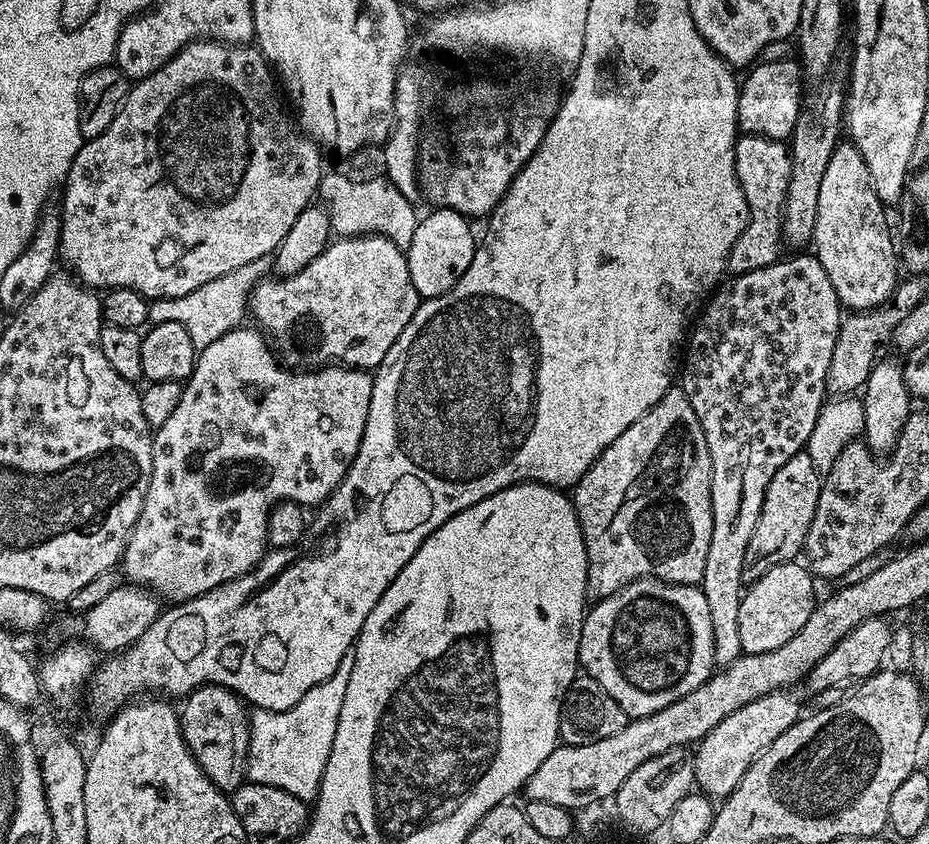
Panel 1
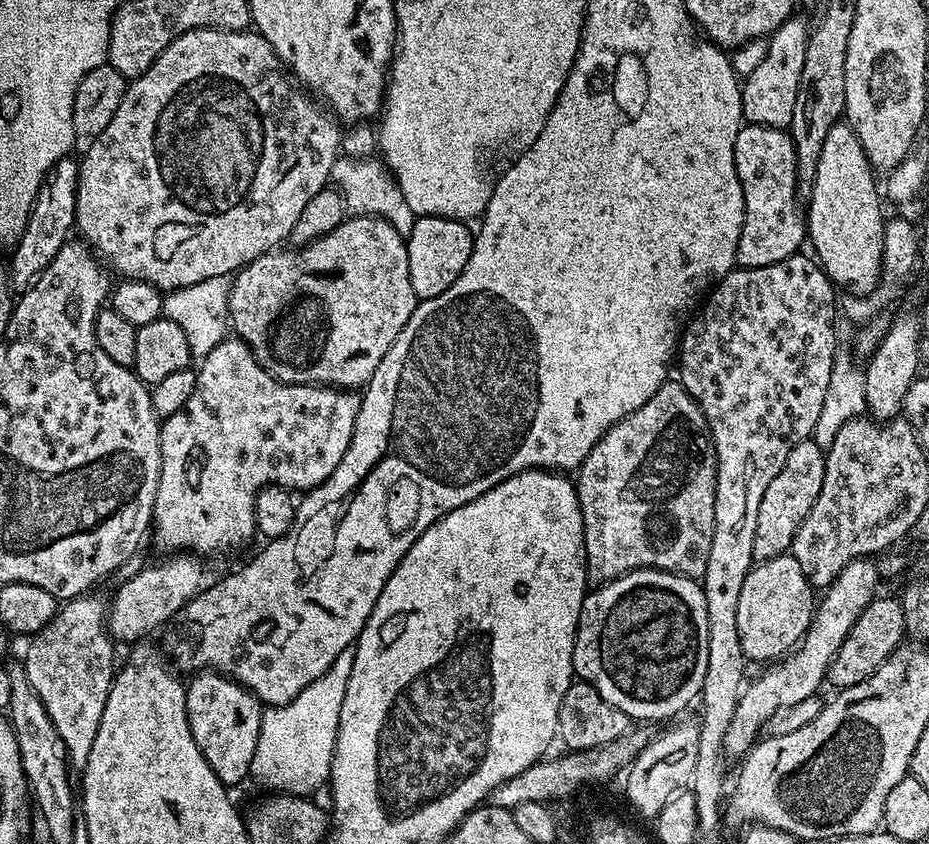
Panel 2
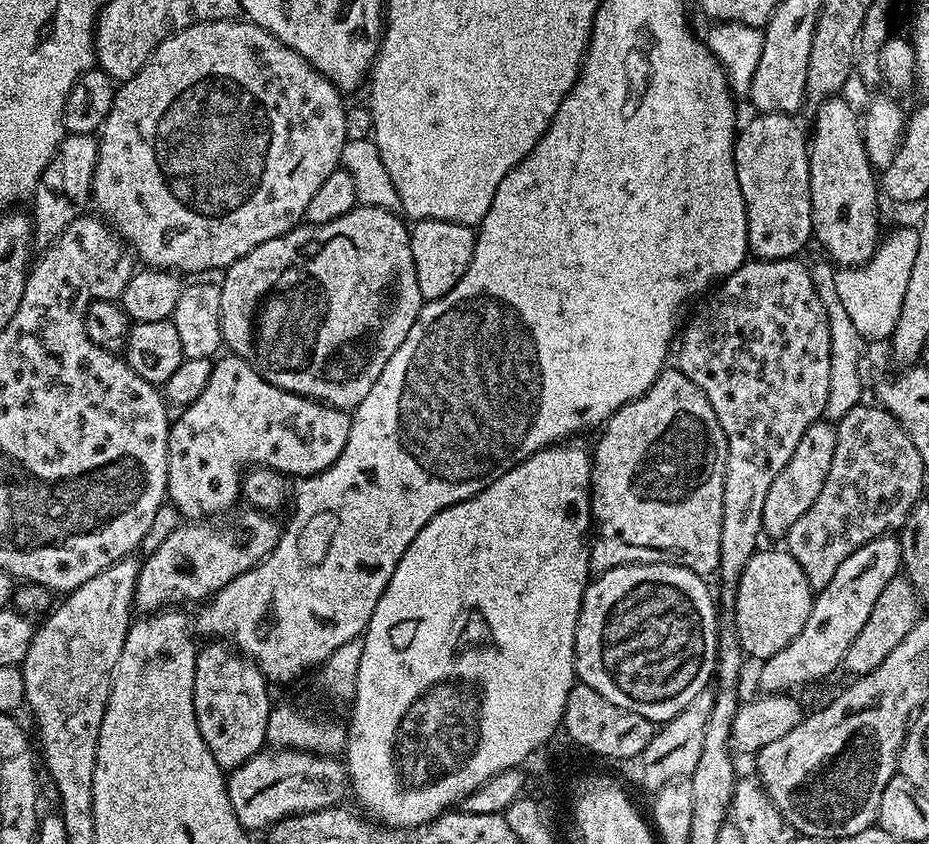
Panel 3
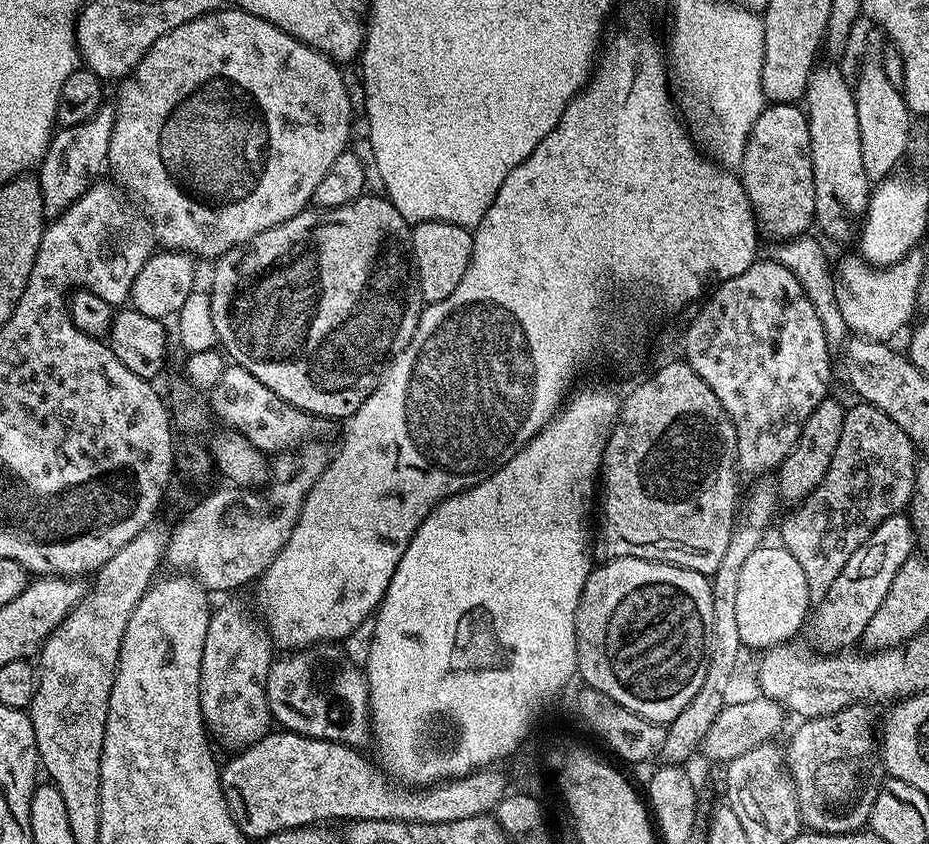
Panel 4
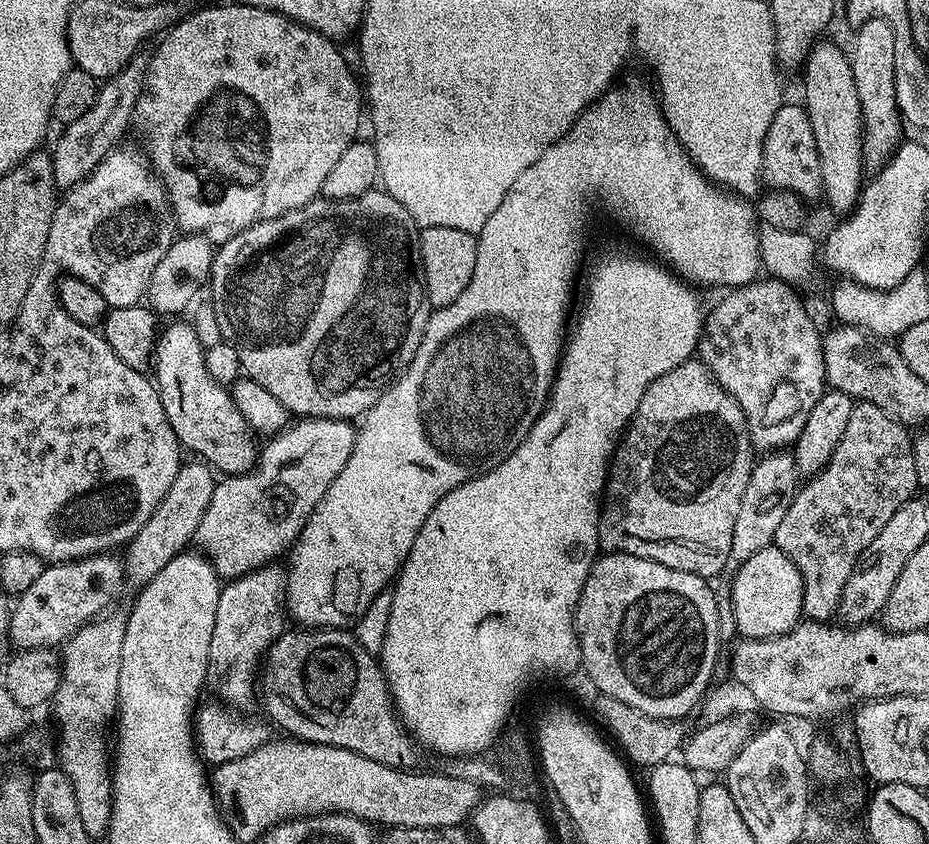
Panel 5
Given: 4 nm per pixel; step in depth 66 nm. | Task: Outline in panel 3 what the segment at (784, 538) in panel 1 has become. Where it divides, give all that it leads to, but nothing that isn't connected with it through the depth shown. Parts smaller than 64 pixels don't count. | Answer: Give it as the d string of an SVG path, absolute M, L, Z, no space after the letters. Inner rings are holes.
M821 418L802 434L798 446L794 446L794 454L790 454L790 462L782 466L778 478L770 482L770 490L766 490L766 506L762 506L763 531L772 536L787 537L790 526L814 506L814 498L822 491L826 482L826 474L830 474L830 461L834 458L836 445L835 427L827 419Z

